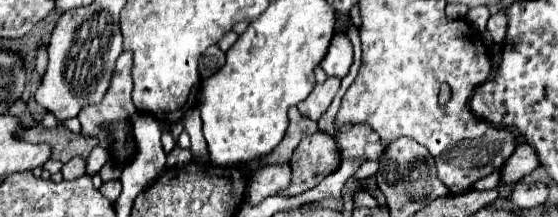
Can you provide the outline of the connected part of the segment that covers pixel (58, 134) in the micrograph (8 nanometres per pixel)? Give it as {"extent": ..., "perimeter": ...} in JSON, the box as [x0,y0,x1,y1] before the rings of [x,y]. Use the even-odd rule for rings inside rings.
{"extent":[16,126,98,162],"perimeter":[[[44,126],[26,128],[16,138],[22,142],[32,142],[32,144],[40,144],[40,142],[50,144],[52,146],[50,158],[60,160],[60,162],[68,162],[74,156],[88,158],[90,150],[98,144],[98,142],[94,142],[94,138],[82,138],[80,134],[66,130],[64,126],[58,126],[58,128],[44,128]]]}

